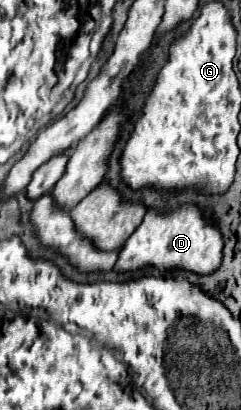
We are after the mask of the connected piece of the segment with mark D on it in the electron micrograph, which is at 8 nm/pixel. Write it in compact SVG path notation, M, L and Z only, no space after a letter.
M182 205L172 213L160 215L156 211L148 211L138 229L128 237L122 251L118 253L118 261L114 265L116 273L138 271L144 267L156 267L158 271L192 271L196 275L210 275L220 267L222 261L222 233L204 219L202 211L194 205Z

